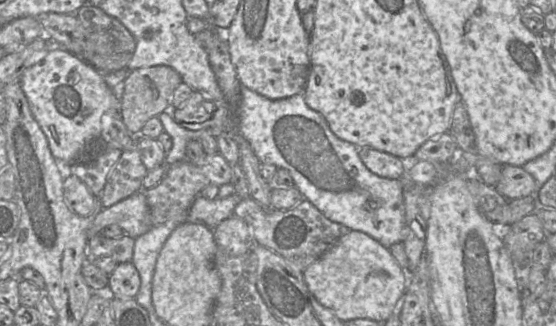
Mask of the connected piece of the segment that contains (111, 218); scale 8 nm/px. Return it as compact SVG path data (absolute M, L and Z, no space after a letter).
M144 189L111 207L103 208L90 224L87 230L87 240L100 234L111 224L118 225L124 231L124 235L133 239L154 227L152 226Z

